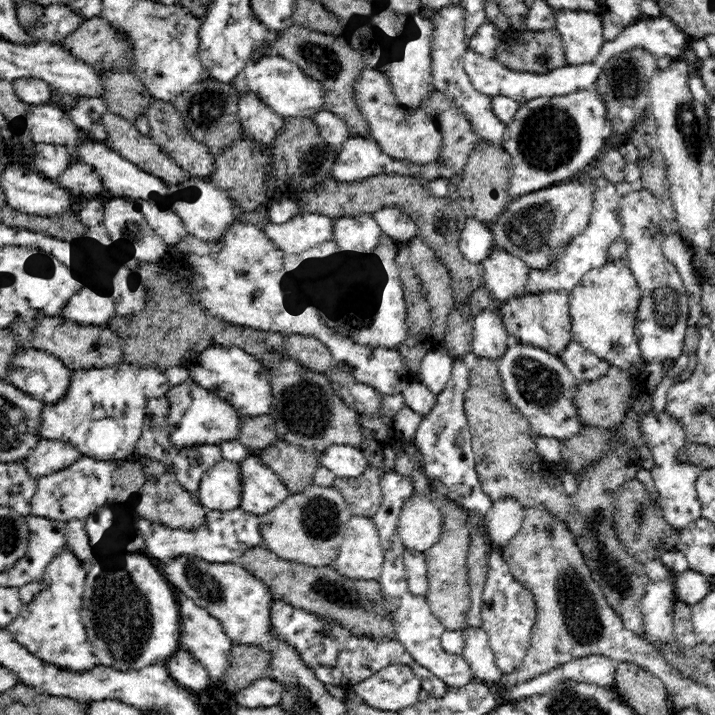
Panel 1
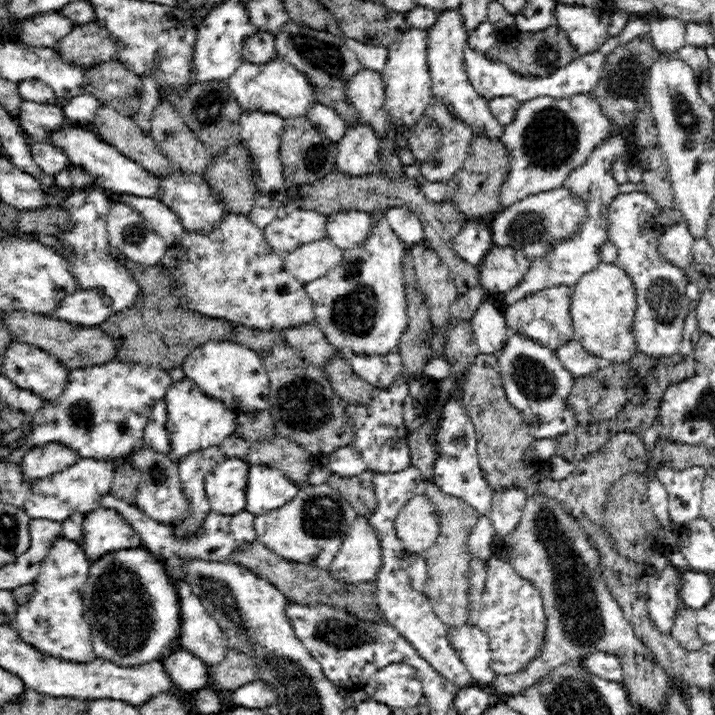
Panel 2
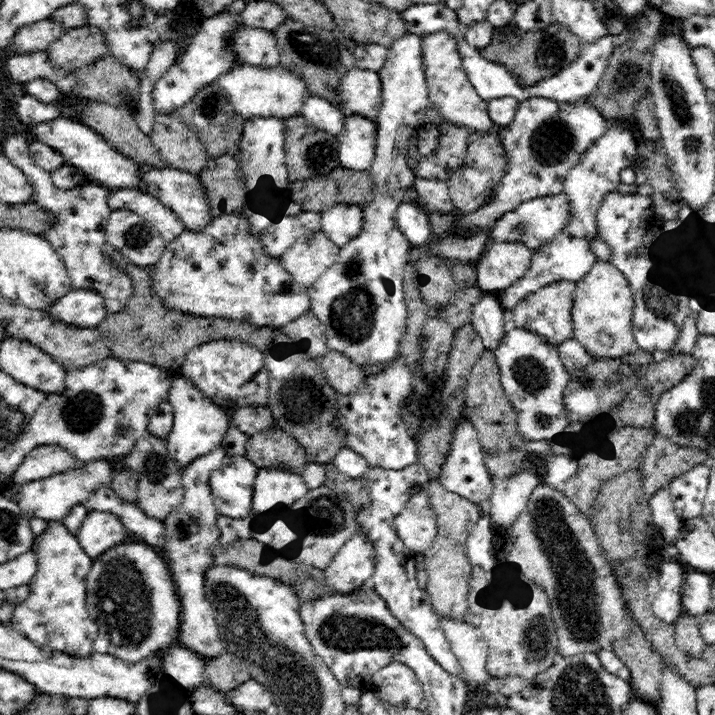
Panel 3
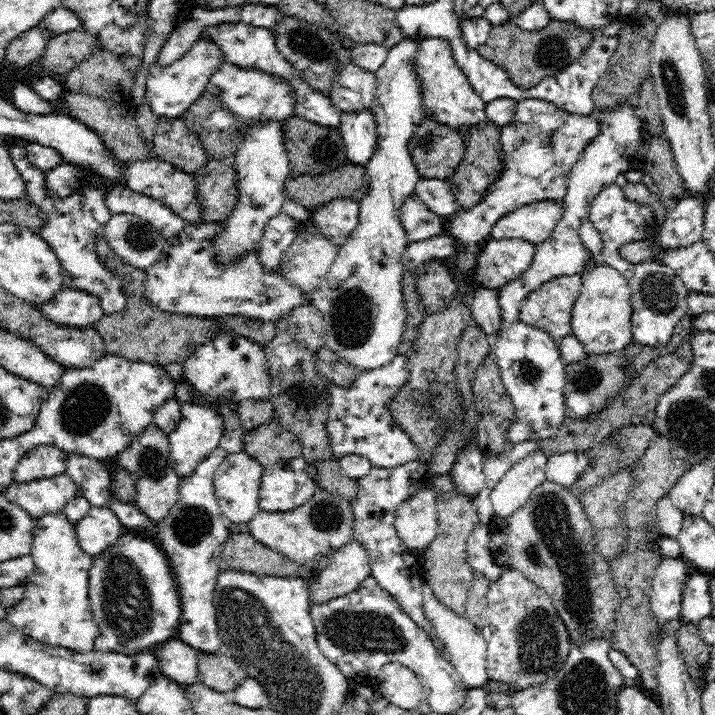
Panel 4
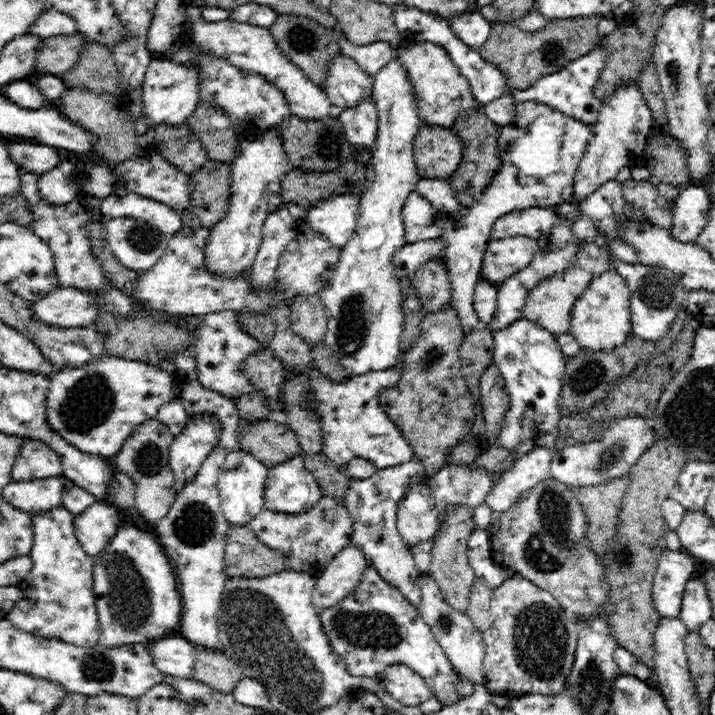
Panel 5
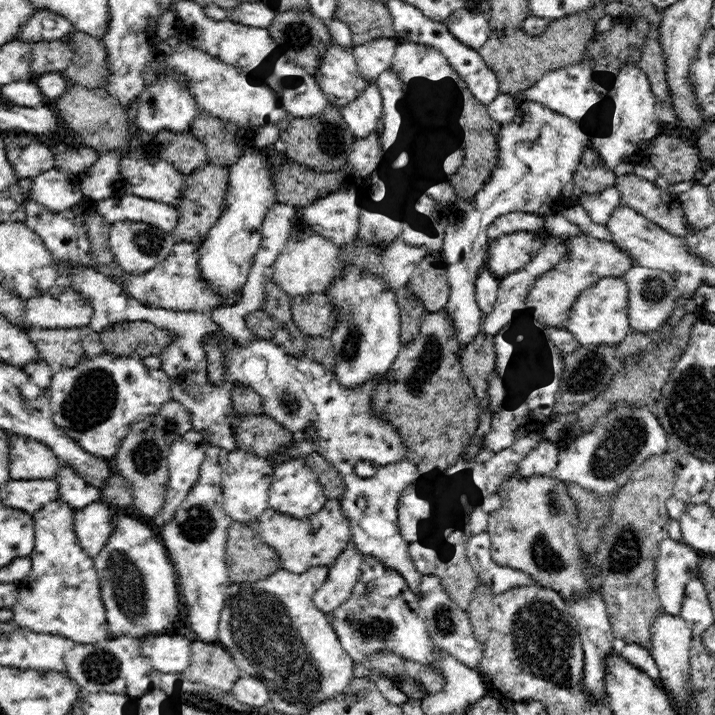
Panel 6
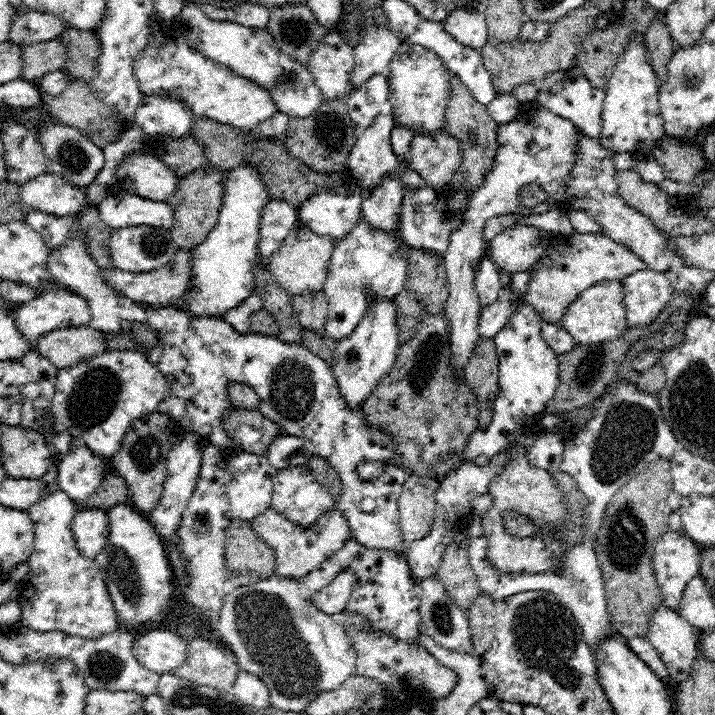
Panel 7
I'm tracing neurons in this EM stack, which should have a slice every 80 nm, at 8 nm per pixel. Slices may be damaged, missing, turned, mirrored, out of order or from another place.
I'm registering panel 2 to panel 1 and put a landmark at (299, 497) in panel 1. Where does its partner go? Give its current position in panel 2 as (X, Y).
(299, 497)

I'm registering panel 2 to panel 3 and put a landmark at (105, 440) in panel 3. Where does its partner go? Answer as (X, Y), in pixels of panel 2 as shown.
(105, 440)

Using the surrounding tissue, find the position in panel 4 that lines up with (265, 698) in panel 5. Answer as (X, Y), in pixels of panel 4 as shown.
(265, 698)

